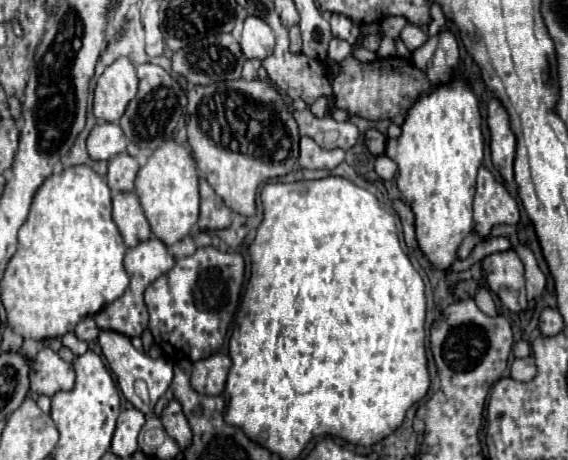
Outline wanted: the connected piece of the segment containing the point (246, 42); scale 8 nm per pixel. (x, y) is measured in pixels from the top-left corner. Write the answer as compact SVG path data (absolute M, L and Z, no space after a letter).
M247 16L239 44L241 44L241 50L247 58L263 60L265 56L273 54L275 38L273 38L271 28L261 18Z

